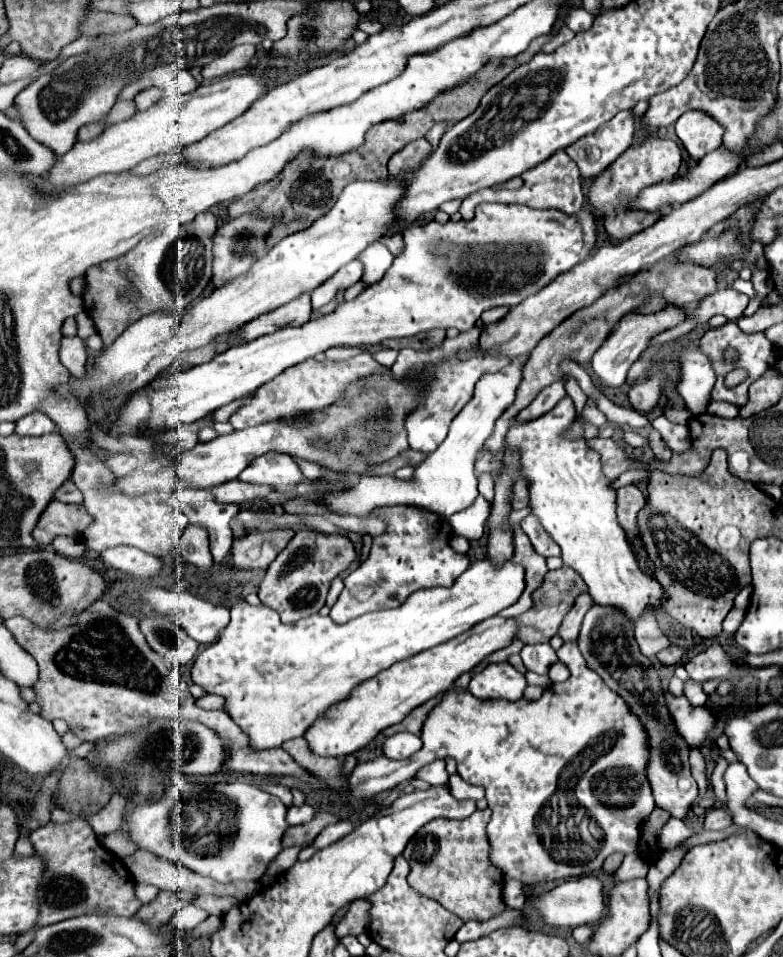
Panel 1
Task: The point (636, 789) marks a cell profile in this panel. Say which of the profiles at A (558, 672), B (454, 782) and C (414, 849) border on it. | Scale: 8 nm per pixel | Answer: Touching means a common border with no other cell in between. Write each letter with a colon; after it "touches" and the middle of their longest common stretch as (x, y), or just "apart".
A: touches (568, 671)
B: touches (472, 784)
C: touches (490, 845)

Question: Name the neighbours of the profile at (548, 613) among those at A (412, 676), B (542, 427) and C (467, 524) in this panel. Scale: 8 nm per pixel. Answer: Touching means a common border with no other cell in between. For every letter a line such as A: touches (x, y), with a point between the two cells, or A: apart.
A: touches (517, 628)
B: touches (577, 574)
C: apart

